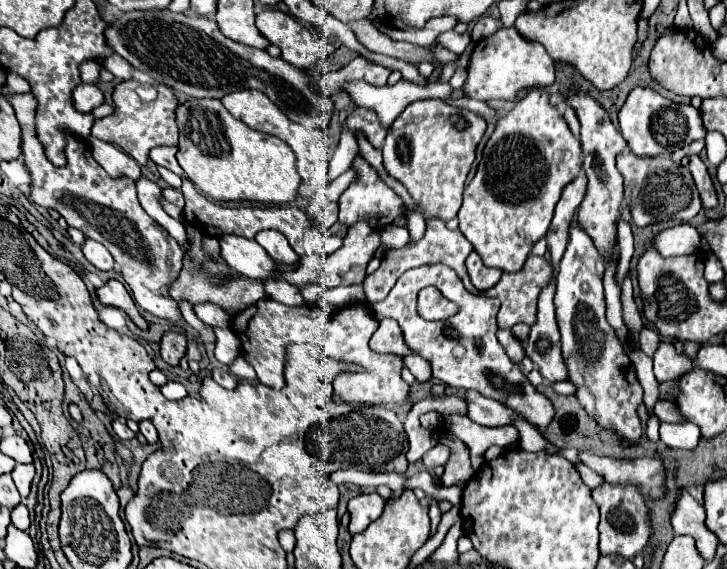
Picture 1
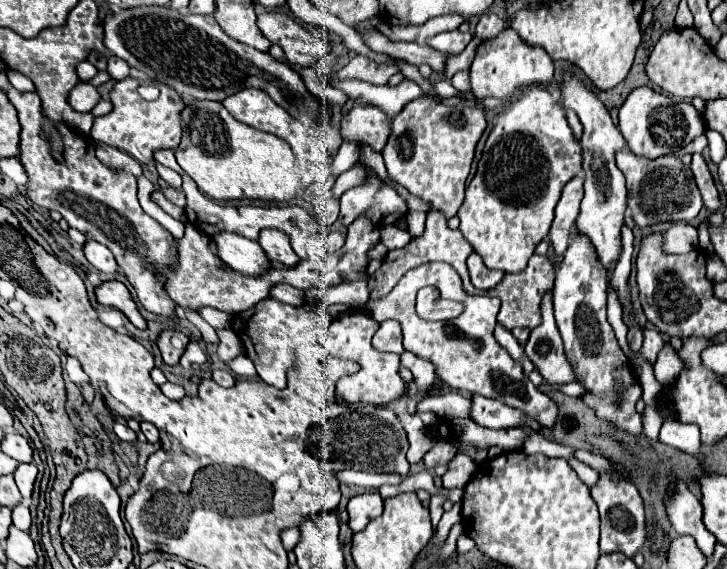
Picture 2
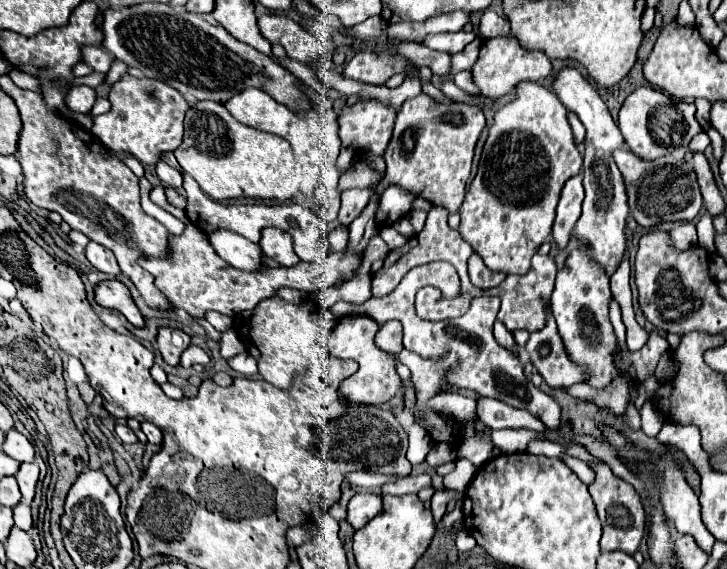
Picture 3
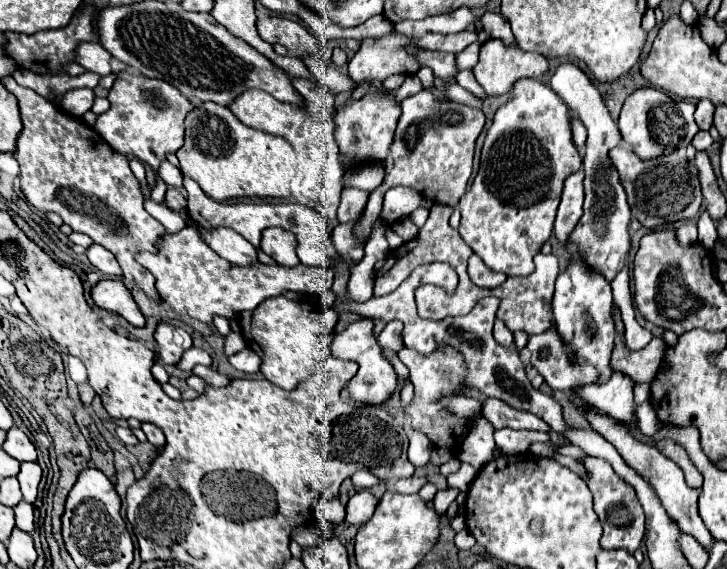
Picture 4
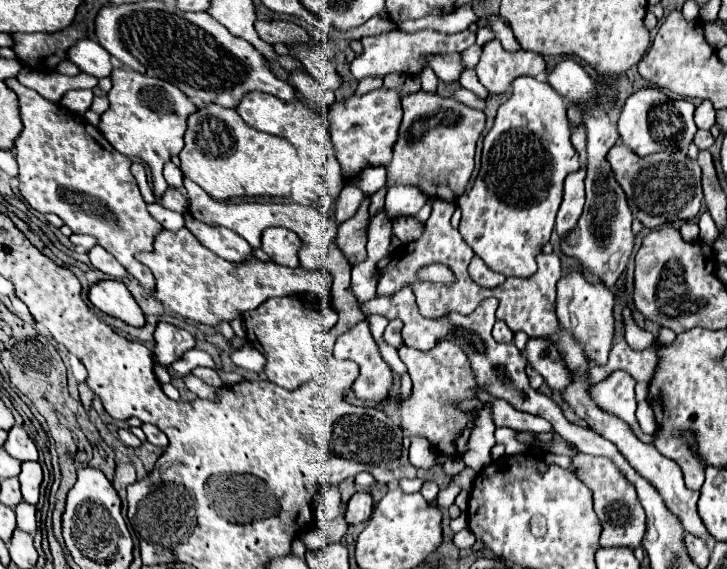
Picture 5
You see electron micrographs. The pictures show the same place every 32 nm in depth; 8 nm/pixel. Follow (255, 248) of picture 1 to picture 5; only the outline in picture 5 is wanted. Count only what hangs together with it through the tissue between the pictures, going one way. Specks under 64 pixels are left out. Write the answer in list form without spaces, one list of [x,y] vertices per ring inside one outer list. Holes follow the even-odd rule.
[[[188,212],[184,214],[184,220],[186,220],[186,228],[192,228],[196,238],[200,238],[200,242],[206,248],[210,248],[214,254],[218,254],[220,258],[236,262],[236,264],[244,264],[250,258],[254,258],[252,246],[236,232],[228,228],[208,228],[206,224],[200,224],[198,220],[192,220]]]

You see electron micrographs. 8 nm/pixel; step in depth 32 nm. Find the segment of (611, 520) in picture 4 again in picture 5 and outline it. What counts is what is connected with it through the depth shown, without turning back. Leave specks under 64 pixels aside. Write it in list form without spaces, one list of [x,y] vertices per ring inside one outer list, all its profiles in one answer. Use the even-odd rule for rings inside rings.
[[[576,454],[572,460],[576,464],[578,478],[592,490],[594,512],[598,514],[600,524],[602,524],[600,546],[602,548],[624,546],[630,550],[638,548],[644,538],[646,518],[644,518],[644,508],[642,508],[632,484],[628,484],[628,480],[624,480],[624,476],[620,476],[620,472],[616,472],[616,466],[610,460],[588,456],[588,454]]]

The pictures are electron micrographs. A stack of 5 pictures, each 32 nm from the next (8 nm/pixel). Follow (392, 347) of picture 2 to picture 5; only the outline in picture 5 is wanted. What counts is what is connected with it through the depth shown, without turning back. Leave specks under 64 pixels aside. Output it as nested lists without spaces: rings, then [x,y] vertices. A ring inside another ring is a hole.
[[[390,320],[390,324],[386,326],[382,338],[384,338],[386,344],[390,344],[390,346],[394,346],[398,350],[404,344],[402,336],[400,336],[400,320]]]

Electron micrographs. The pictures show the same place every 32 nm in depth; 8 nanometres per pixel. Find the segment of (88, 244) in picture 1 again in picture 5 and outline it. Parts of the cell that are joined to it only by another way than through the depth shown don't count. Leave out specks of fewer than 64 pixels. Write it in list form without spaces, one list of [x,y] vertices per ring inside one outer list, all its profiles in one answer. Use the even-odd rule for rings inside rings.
[[[94,246],[94,248],[88,252],[88,258],[90,258],[90,262],[92,262],[92,266],[94,266],[96,270],[100,270],[100,272],[112,276],[112,278],[122,280],[122,278],[126,276],[126,272],[124,272],[124,268],[118,264],[118,260],[116,260],[110,252],[106,252],[102,246]]]

